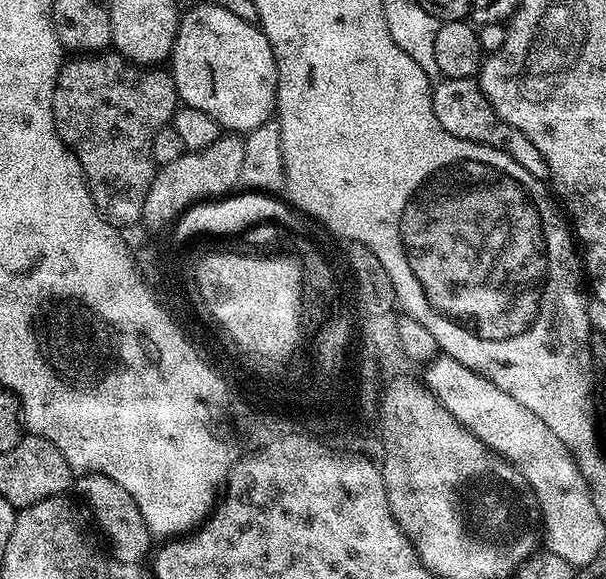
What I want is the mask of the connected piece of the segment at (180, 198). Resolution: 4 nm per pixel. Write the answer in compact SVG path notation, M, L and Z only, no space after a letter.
M225 133L215 141L215 145L207 145L207 149L202 151L186 151L179 161L171 161L171 165L166 167L157 167L151 189L147 189L141 223L157 231L160 227L169 227L194 204L228 196L241 182L244 145L244 138Z

